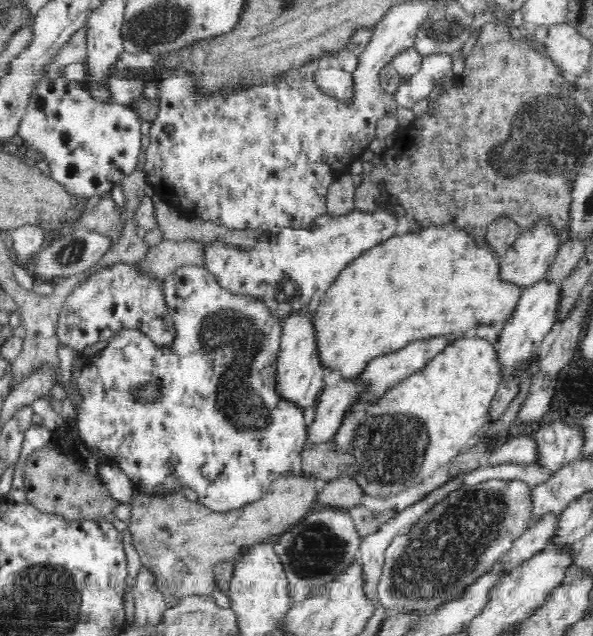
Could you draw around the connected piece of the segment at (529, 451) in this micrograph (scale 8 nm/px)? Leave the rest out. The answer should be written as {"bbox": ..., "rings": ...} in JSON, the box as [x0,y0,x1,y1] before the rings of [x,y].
{"bbox":[489,436,539,466],"rings":[[[511,436],[501,447],[489,455],[489,465],[497,466],[502,463],[537,464],[539,461],[539,444],[533,437]]]}

